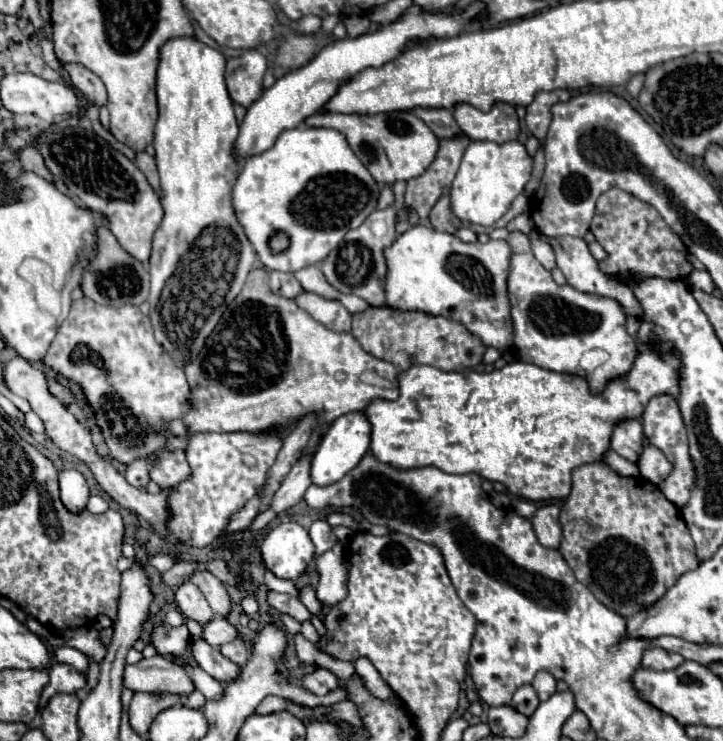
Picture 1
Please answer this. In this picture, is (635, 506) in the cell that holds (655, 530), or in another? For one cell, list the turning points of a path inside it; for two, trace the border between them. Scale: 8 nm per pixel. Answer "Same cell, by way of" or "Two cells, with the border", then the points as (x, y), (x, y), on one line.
Same cell, by way of (654, 528)

